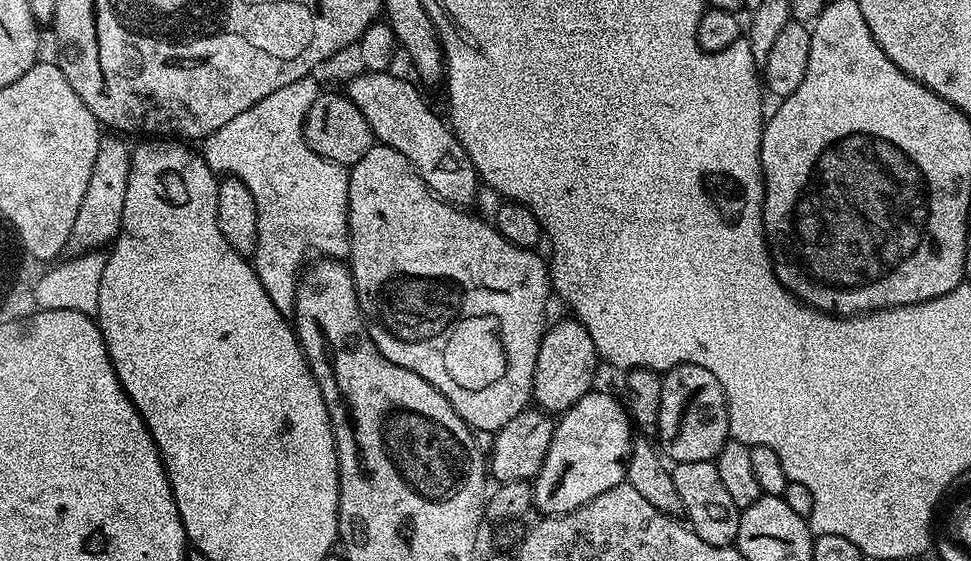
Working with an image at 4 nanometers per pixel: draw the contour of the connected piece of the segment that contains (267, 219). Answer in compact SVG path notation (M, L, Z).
M311 75L304 76L297 82L290 82L289 85L274 90L274 94L266 94L262 102L254 102L250 110L242 110L238 118L230 118L226 126L214 130L214 134L205 136L202 141L202 155L210 170L241 180L250 194L254 194L254 206L258 206L258 246L254 267L262 282L262 290L270 294L270 302L274 302L274 306L278 306L278 310L286 318L295 313L296 291L305 267L321 258L347 257L350 250L349 169L343 164L335 164L314 154L304 137L305 115L322 91L313 78Z

